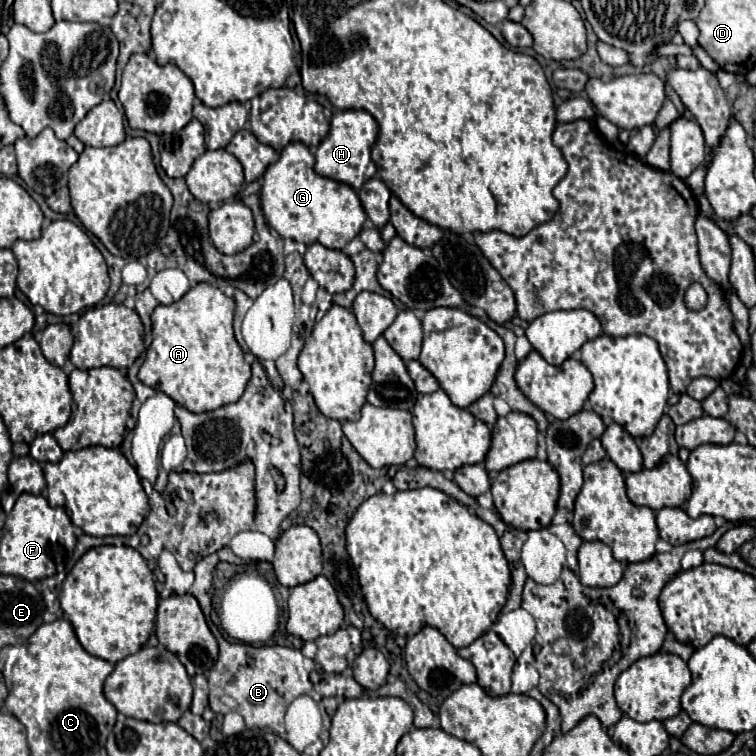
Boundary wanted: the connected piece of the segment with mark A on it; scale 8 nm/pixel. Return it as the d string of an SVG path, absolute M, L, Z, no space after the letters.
M194 259L187 260L186 264L191 270L186 275L194 286L176 304L160 304L154 308L151 315L154 340L138 378L146 386L168 394L190 412L208 412L232 404L242 396L250 380L250 364L244 360L244 352L234 338L234 300L218 288L204 284L215 280L205 266Z

